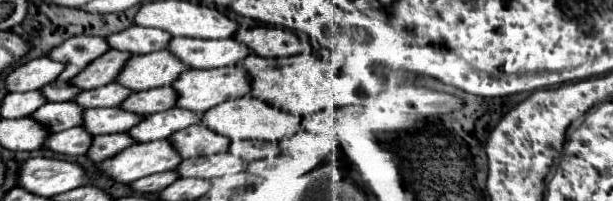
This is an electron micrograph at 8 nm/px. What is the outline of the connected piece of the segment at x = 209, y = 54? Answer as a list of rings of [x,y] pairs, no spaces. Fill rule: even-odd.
[[[174,37],[168,45],[176,57],[180,57],[192,69],[212,69],[212,67],[226,67],[238,65],[242,59],[252,55],[248,45],[236,39],[184,39]]]

